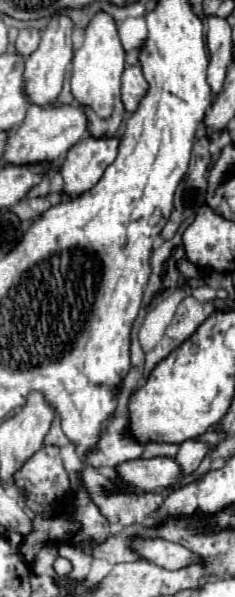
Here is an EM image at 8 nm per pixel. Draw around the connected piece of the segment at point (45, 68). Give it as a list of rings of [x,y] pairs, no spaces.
[[[52,16],[48,28],[42,32],[40,46],[36,52],[32,52],[26,60],[24,68],[24,94],[30,104],[36,106],[48,106],[54,104],[60,90],[62,90],[62,80],[66,74],[66,66],[72,60],[72,20],[68,16]]]

